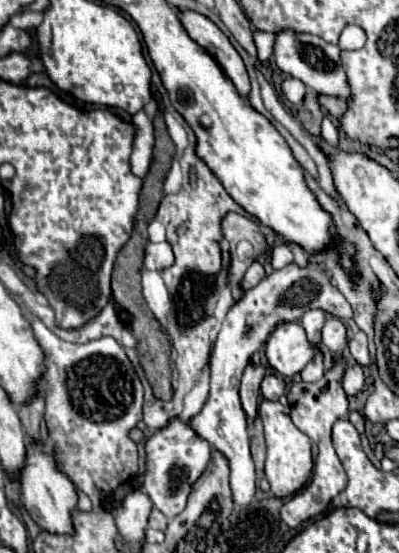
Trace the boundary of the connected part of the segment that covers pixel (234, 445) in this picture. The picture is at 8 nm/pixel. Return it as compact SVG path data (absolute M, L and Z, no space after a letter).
M296 262L284 266L282 270L274 270L270 276L266 276L258 286L244 292L242 300L234 304L218 332L216 344L212 348L210 356L210 398L204 404L204 408L188 422L188 426L204 440L208 440L212 446L216 446L230 462L230 486L234 502L240 506L246 506L252 502L256 492L256 474L254 474L254 462L250 458L250 436L248 436L248 424L244 410L240 406L238 388L244 368L248 366L248 356L258 352L262 344L266 342L268 334L274 330L280 322L298 320L304 312L320 308L344 322L352 318L352 308L348 300L340 294L336 286L332 286L330 276L324 270L316 270L314 264L308 262L308 266L300 268Z

